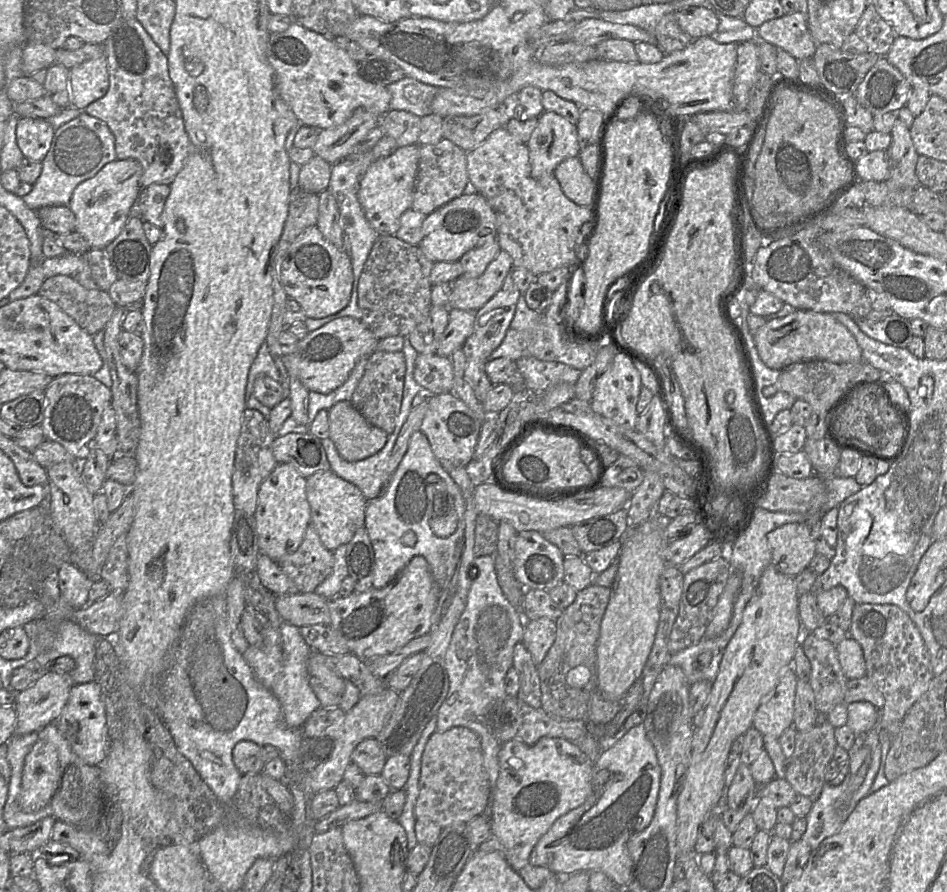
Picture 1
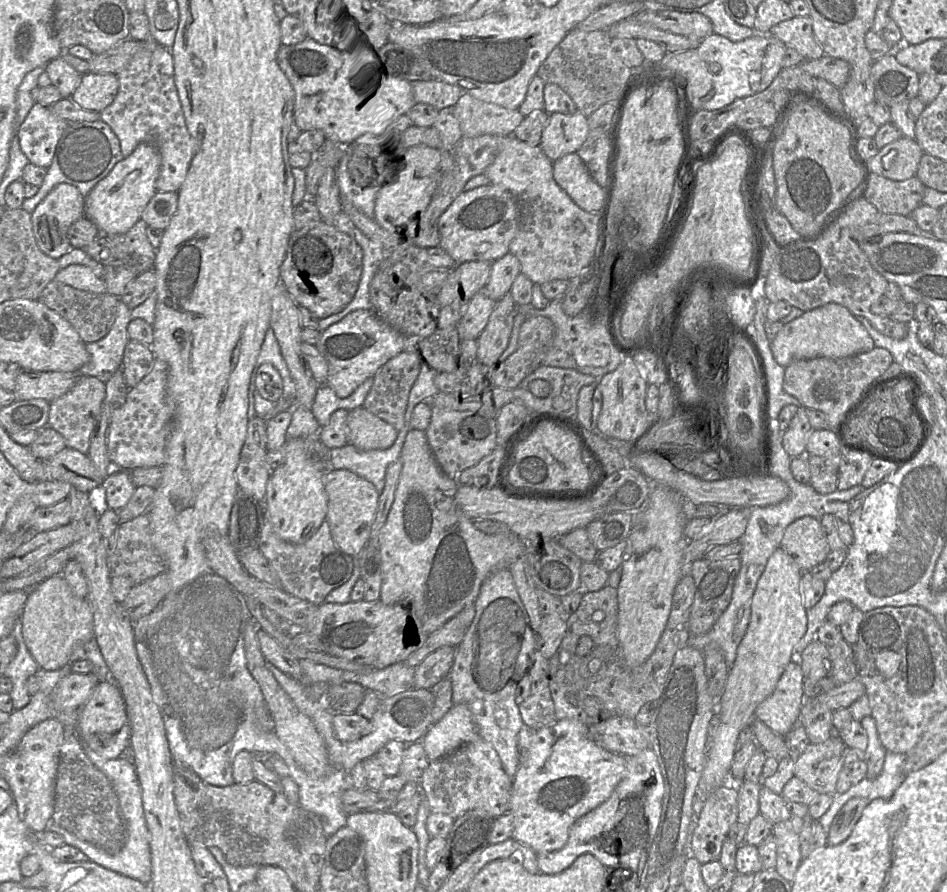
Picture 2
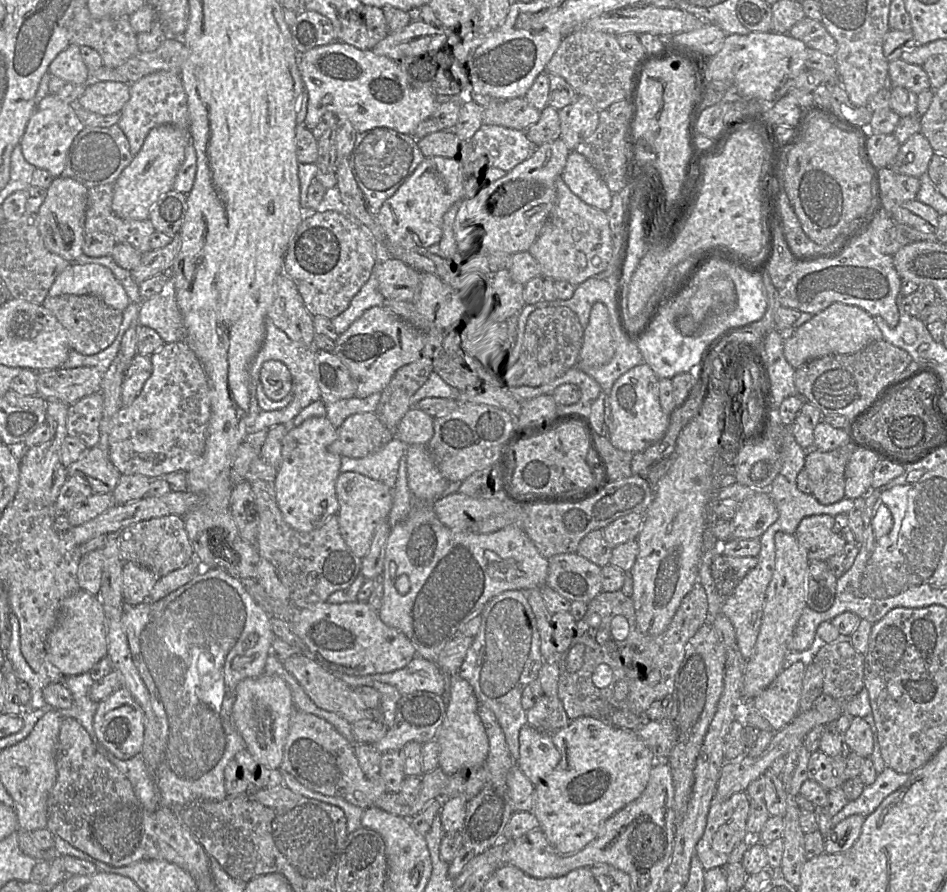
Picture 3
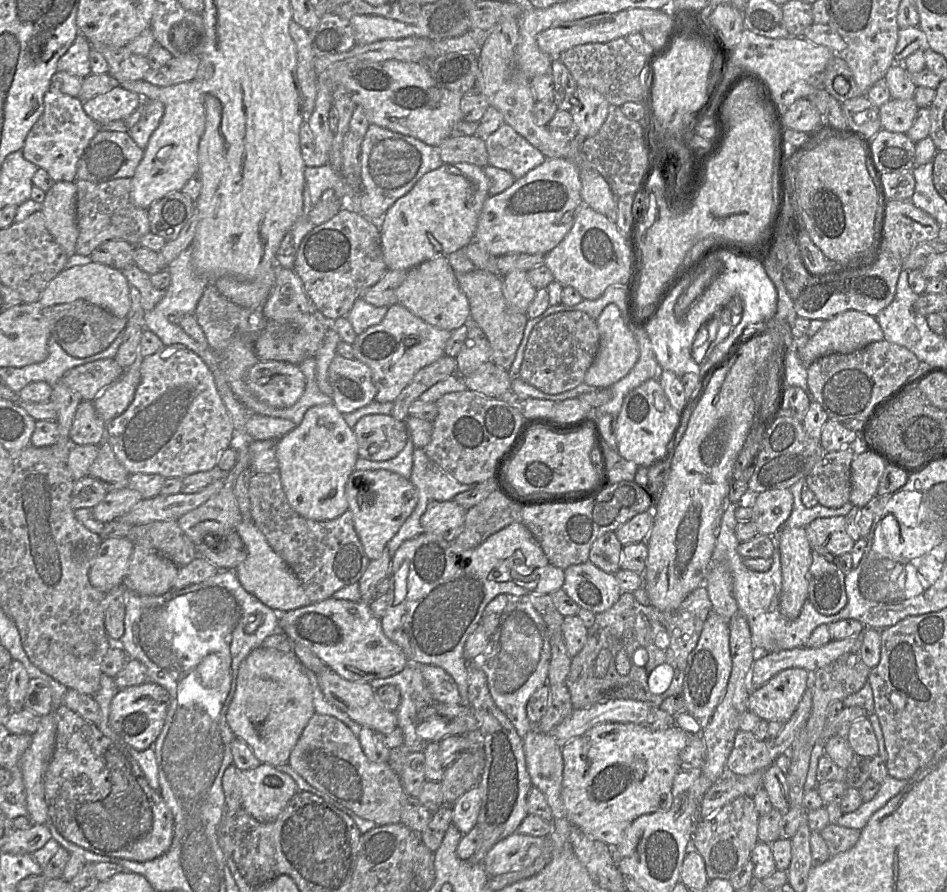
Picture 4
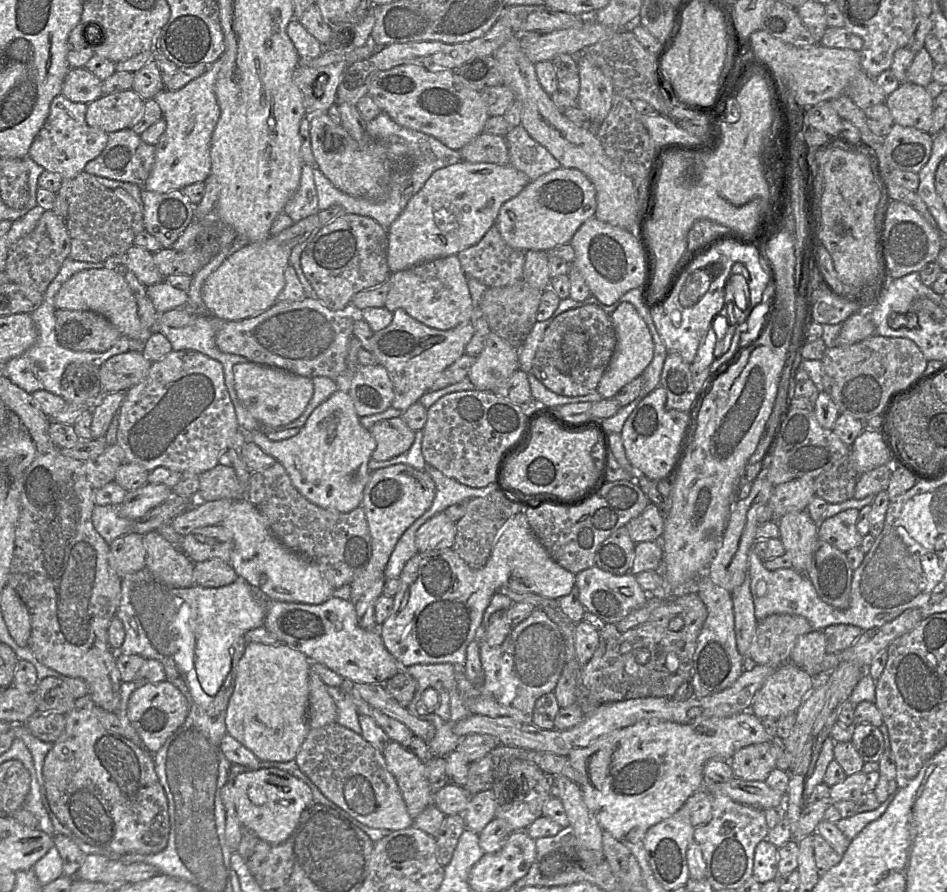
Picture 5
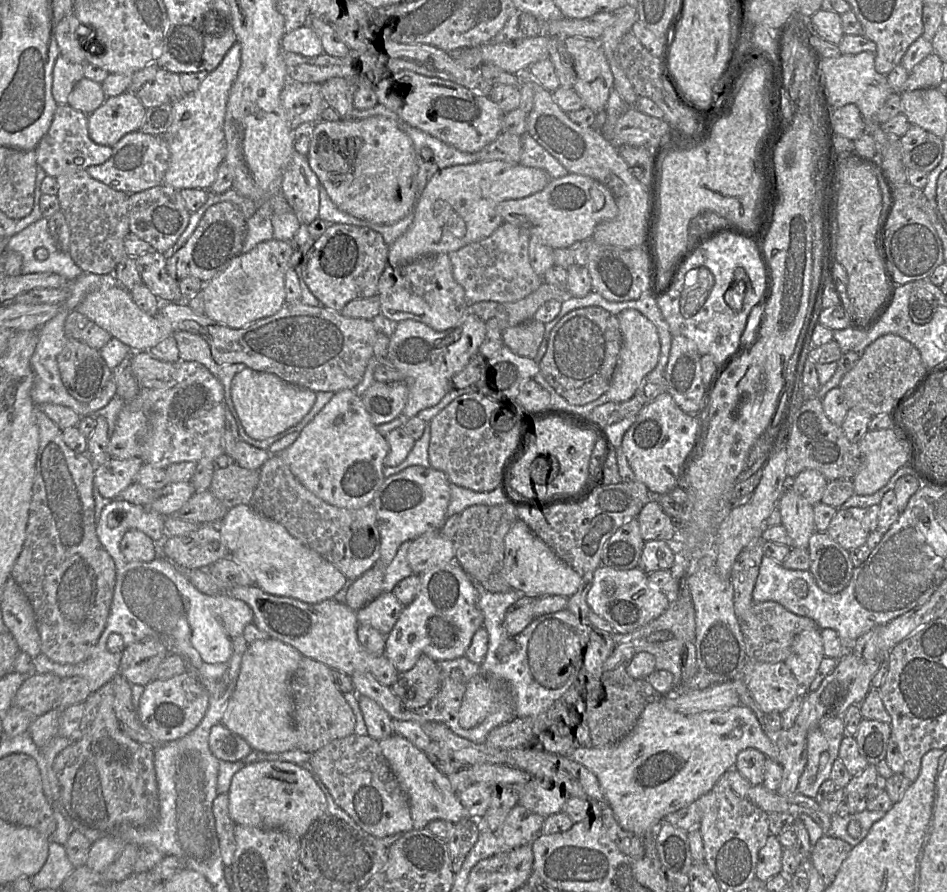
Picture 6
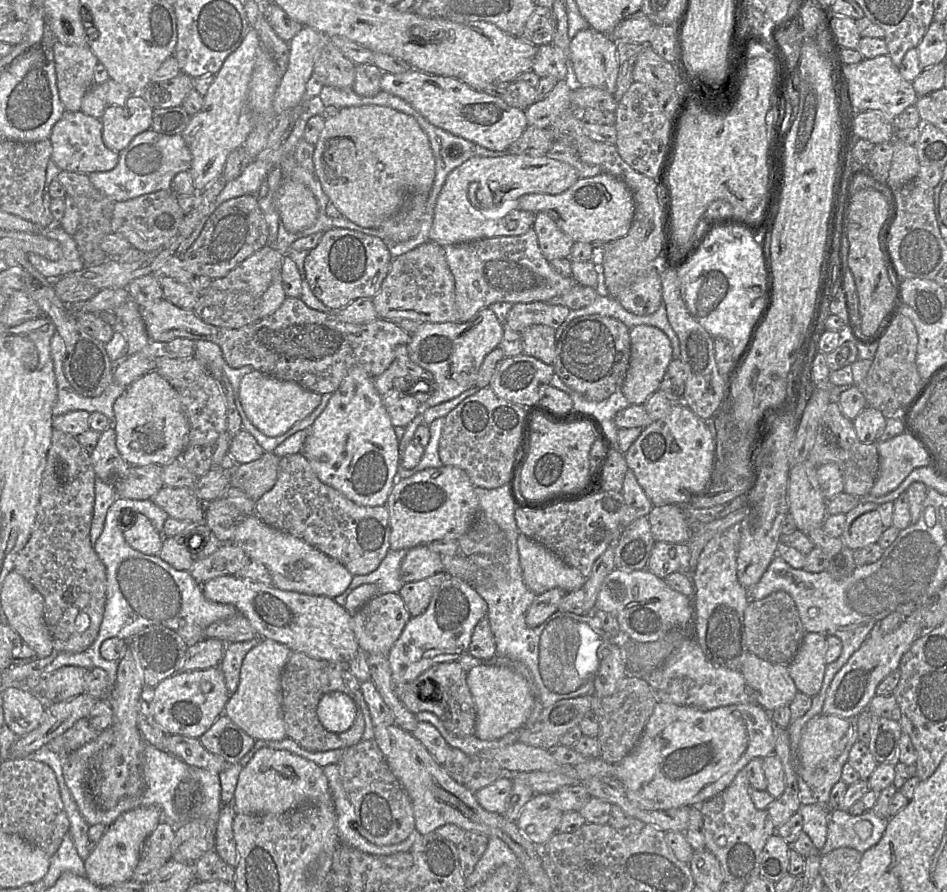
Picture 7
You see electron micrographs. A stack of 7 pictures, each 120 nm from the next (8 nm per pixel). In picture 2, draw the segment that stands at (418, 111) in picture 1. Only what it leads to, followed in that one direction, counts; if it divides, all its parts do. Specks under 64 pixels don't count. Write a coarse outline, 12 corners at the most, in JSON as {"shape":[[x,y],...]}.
{"shape":[[435,80],[411,83],[413,103],[454,108],[462,92]]}

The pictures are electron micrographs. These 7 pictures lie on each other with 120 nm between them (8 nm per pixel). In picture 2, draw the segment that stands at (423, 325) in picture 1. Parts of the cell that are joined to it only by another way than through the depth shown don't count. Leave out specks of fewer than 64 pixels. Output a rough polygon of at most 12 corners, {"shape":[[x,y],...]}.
{"shape":[[437,328],[423,338],[420,355],[435,371],[459,366],[456,328]]}

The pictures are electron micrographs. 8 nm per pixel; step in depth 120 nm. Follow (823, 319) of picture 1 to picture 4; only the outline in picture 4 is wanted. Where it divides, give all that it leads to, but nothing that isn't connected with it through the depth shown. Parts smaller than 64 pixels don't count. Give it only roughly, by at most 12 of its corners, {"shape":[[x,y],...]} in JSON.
{"shape":[[847,310],[825,320],[798,351],[808,367],[883,339],[875,316]]}

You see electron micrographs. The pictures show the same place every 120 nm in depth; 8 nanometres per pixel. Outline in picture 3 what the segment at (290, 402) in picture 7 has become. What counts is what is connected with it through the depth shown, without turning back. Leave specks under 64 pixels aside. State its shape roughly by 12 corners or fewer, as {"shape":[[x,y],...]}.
{"shape":[[268,360],[260,370],[267,397],[285,398],[292,376],[281,361]]}

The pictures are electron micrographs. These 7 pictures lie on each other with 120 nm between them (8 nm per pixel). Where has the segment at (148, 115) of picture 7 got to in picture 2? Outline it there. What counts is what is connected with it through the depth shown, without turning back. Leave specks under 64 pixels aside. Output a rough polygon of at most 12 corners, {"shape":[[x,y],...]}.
{"shape":[[82,74],[70,97],[101,112],[115,99],[114,74]]}

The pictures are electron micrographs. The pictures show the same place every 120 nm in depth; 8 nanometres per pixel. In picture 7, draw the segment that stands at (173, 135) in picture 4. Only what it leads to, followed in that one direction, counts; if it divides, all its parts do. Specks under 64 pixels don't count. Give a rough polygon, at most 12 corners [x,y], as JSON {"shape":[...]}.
{"shape":[[250,28],[180,134],[197,192],[252,129],[248,86],[260,46]]}

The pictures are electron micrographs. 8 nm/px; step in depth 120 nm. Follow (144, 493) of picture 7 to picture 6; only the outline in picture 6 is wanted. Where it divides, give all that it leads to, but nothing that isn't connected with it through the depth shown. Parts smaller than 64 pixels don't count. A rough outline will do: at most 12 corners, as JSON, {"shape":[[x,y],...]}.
{"shape":[[110,459],[95,466],[93,485],[116,499],[135,483],[144,464]]}

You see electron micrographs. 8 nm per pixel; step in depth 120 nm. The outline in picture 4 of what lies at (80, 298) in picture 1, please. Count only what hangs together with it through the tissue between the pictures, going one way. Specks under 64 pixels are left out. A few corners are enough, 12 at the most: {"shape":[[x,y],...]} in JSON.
{"shape":[[82,299],[42,308],[67,354],[106,350],[127,327]]}

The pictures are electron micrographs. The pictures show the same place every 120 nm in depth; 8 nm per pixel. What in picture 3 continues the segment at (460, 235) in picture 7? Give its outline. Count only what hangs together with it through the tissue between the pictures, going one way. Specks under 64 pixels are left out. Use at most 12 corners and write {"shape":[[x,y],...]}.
{"shape":[[425,157],[377,213],[385,253],[428,248],[465,197],[462,163]]}

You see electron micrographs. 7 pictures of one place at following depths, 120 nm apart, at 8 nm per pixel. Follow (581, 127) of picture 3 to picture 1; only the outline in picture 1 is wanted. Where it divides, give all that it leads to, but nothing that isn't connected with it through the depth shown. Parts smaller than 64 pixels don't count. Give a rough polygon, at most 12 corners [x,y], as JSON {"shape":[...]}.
{"shape":[[543,111],[526,145],[532,176],[579,155],[577,125]]}

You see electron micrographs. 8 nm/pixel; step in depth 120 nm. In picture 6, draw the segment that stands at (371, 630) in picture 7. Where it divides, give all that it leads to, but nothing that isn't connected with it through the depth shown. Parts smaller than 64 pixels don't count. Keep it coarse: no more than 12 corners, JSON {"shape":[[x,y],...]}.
{"shape":[[382,592],[356,612],[358,624],[387,636],[404,606]]}

